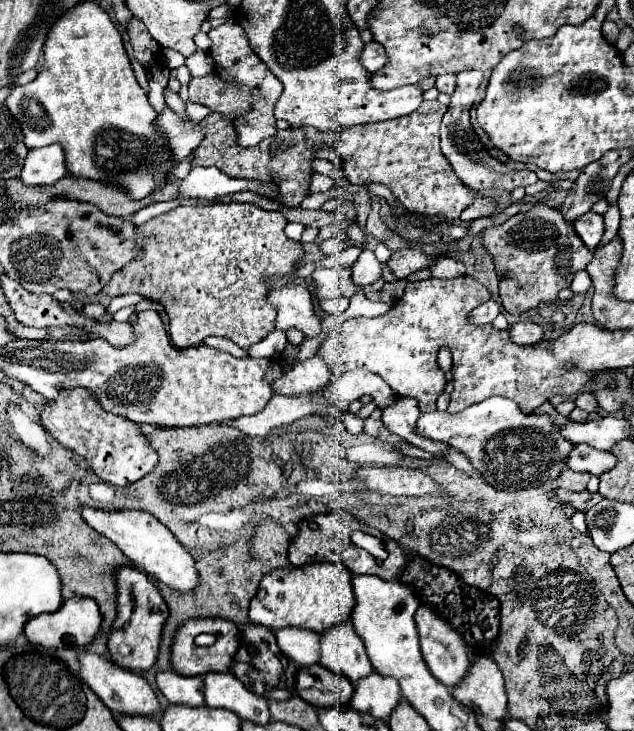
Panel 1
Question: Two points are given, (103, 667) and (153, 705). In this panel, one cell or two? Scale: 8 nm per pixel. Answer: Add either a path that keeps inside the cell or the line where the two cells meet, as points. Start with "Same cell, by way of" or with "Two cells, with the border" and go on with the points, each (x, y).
Same cell, by way of (151, 702)

